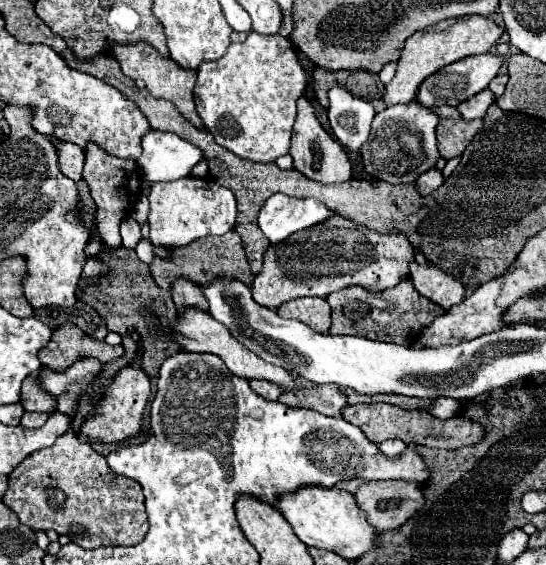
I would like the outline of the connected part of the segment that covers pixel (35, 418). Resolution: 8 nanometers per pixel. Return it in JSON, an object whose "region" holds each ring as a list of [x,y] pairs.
{"region":[[[25,412],[21,418],[21,426],[25,428],[39,428],[41,424],[47,422],[51,412]]]}

